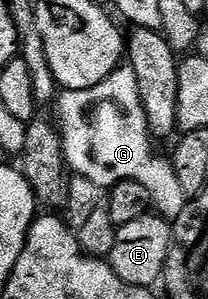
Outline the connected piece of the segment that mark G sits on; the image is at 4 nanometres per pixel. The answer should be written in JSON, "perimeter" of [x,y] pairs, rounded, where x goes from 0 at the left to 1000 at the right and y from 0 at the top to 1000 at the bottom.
{"perimeter":[[[596,214],[548,237],[490,281],[452,281],[452,294],[409,301],[293,298],[279,314],[279,431],[308,465],[308,535],[351,585],[433,602],[457,622],[534,629],[577,609],[659,609],[712,649],[716,679],[774,729],[837,736],[880,709],[894,652],[875,642],[875,615],[856,615],[856,589],[837,589],[837,562],[803,525],[750,515],[740,465],[712,445],[712,405],[683,361],[683,334],[663,321],[663,268],[644,268],[630,221]]]}

